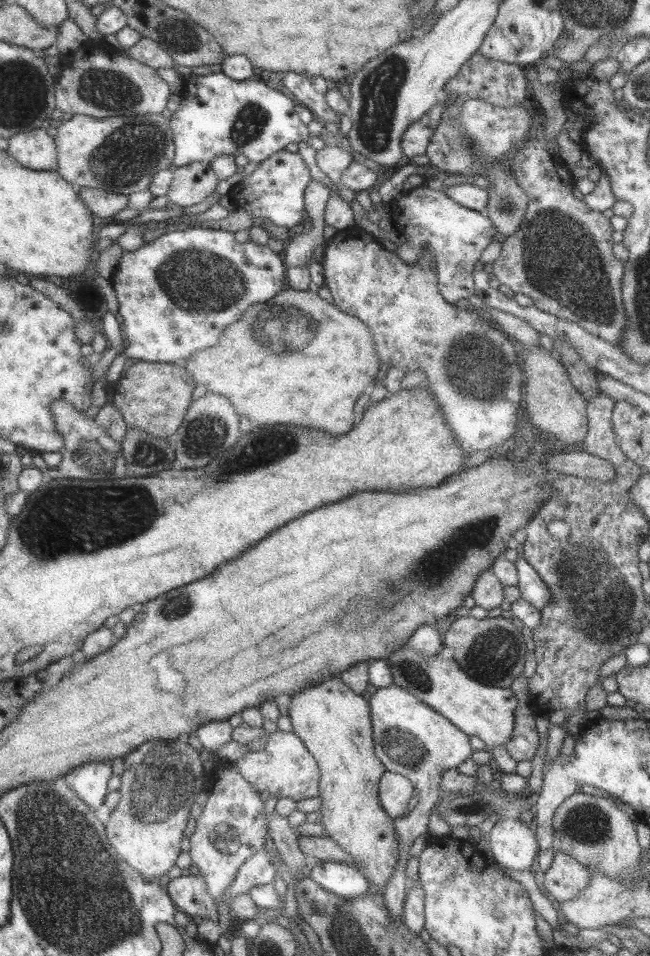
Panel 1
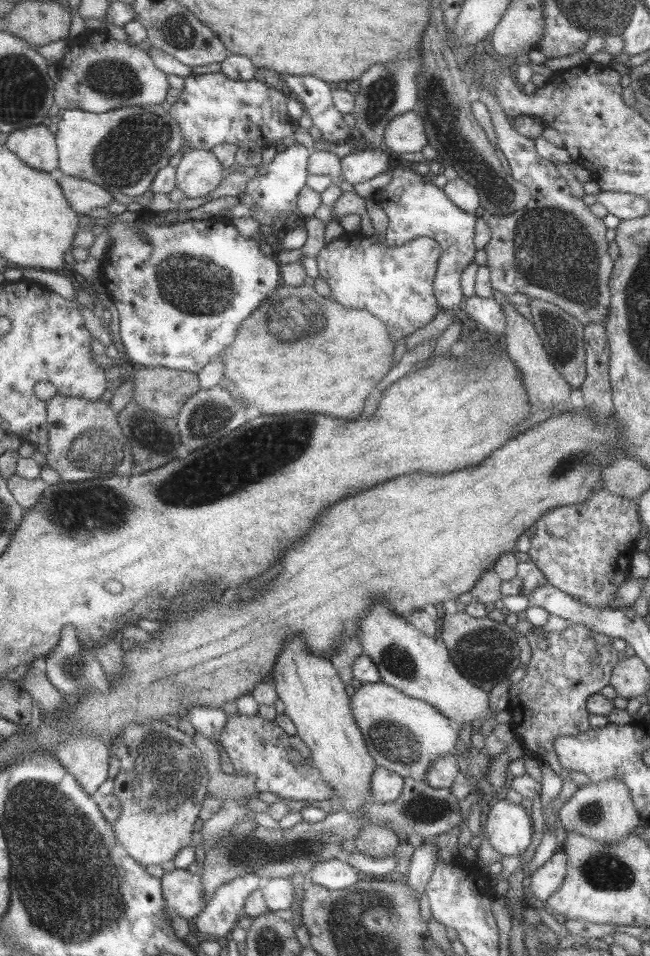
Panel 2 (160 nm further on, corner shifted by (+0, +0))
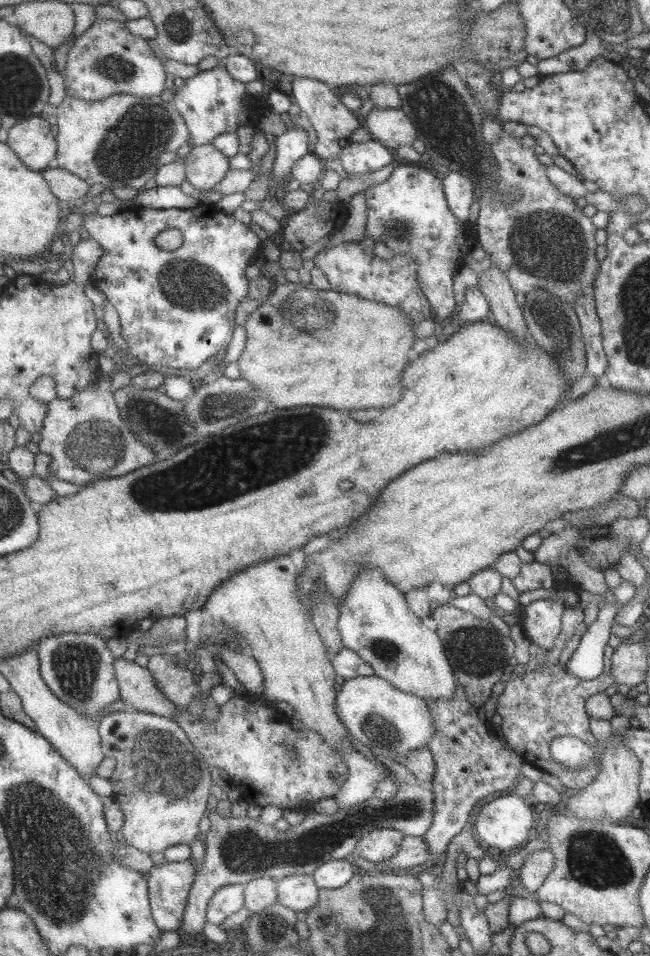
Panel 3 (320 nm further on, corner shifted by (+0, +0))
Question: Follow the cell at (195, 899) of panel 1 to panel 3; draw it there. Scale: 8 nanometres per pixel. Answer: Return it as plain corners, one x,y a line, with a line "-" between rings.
191,860
155,864
147,873
150,913
161,932
179,928
195,875

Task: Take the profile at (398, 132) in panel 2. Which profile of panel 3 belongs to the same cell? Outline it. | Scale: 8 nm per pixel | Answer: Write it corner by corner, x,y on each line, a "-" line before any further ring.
373,107
365,113
365,126
371,138
386,147
393,146
395,143
398,146
411,145
416,138
415,127
400,108

